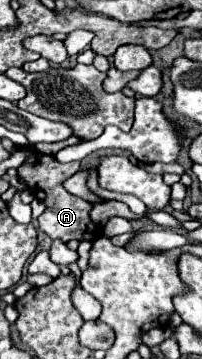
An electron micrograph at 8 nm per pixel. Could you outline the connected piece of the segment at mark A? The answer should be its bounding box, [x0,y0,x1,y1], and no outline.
[19,148,103,242]

